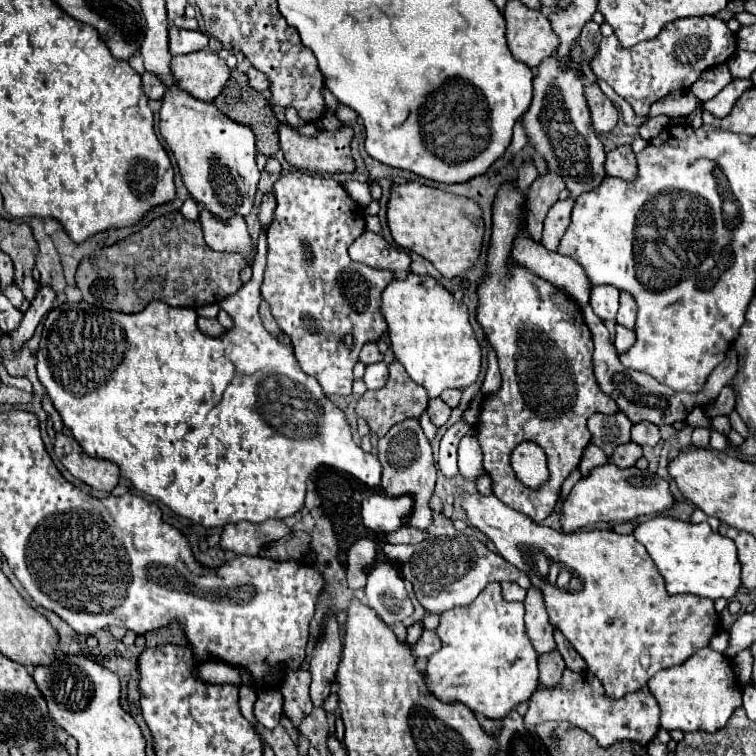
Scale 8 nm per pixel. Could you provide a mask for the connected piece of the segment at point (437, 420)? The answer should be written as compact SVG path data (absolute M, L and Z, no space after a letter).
M432 398L430 404L428 404L428 414L430 414L430 420L436 424L436 426L444 426L450 418L450 412L452 408L446 406L442 402L442 398Z

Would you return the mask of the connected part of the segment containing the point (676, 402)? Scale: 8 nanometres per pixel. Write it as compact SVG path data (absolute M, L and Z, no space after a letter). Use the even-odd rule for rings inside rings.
M590 306L584 308L584 322L588 324L590 332L592 332L592 340L594 340L594 376L598 380L598 386L602 388L602 392L606 396L610 396L618 408L622 412L626 412L626 416L636 424L640 420L650 420L658 426L662 424L674 424L678 420L686 420L688 412L698 406L698 404L706 404L706 400L710 400L712 396L718 396L720 390L732 382L732 378L736 376L736 370L738 370L738 358L732 348L726 352L726 358L724 362L708 376L706 380L706 388L700 392L700 394L688 394L688 392L674 392L670 388L664 388L664 384L658 384L658 380L654 380L652 376L644 374L644 372L636 372L636 370L630 370L626 366L622 366L618 362L618 356L616 356L616 348L610 340L610 332L608 328L604 326L604 322L594 314L594 310Z

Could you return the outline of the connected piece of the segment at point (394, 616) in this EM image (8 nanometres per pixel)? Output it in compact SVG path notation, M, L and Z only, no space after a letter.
M378 562L376 568L368 572L366 598L368 606L374 608L386 624L404 622L414 612L404 580L400 578L396 566L388 562Z

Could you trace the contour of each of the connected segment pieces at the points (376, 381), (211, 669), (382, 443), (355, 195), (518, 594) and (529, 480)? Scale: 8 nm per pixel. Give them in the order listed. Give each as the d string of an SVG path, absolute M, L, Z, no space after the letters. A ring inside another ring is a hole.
M376 362L366 366L366 374L364 374L364 382L368 386L368 390L380 390L386 384L386 376L388 376L388 366L386 362Z
M204 662L200 666L200 676L212 684L224 684L224 682L240 684L238 672L234 672L230 666L226 666L222 662Z
M408 418L406 422L394 424L390 432L378 440L378 458L382 462L382 488L388 496L410 494L414 498L414 510L408 518L408 526L426 530L432 522L432 510L428 506L434 484L436 484L436 468L432 458L432 446L426 440L426 434L420 426L420 420Z
M351 180L346 182L343 186L352 199L358 202L360 206L365 207L372 201L368 183Z
M502 582L502 596L504 596L506 600L524 600L526 590L520 588L520 586L514 584L514 582Z
M522 442L514 448L510 456L510 466L526 488L542 488L550 480L550 472L546 466L546 452L538 448L534 442Z

